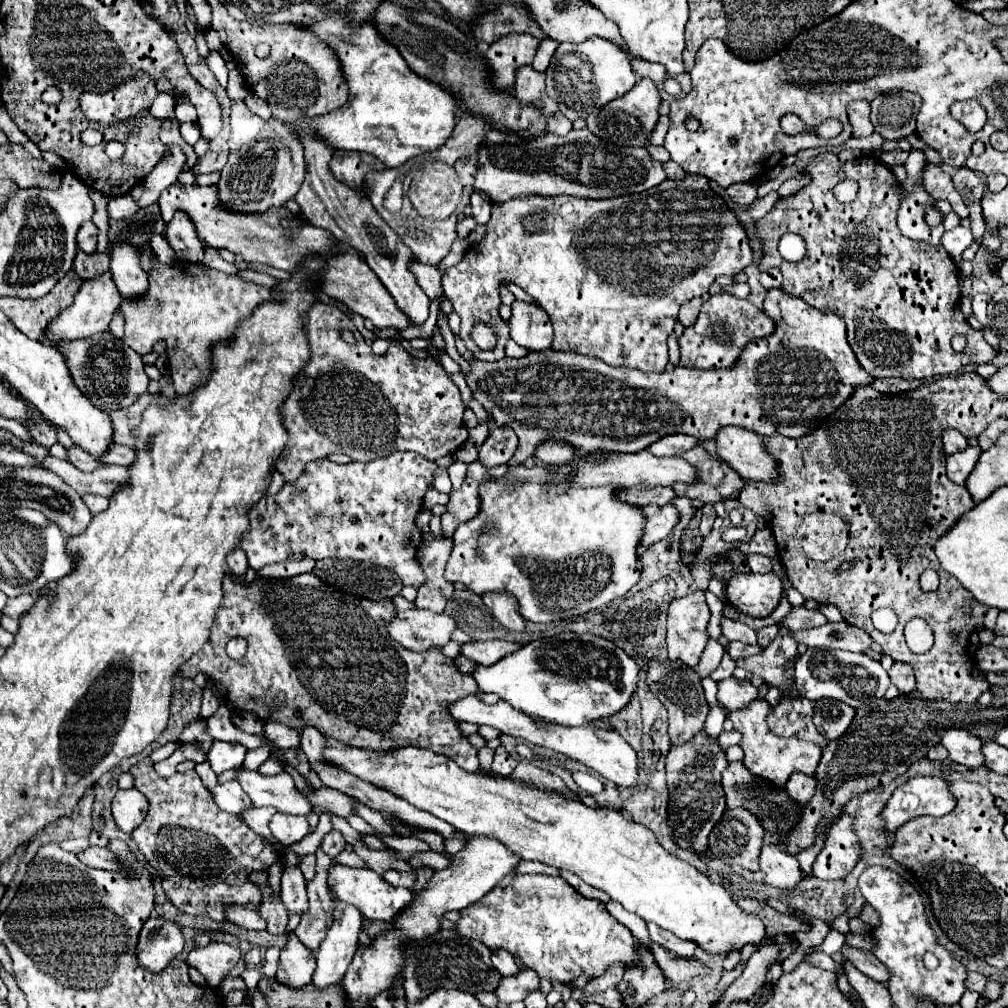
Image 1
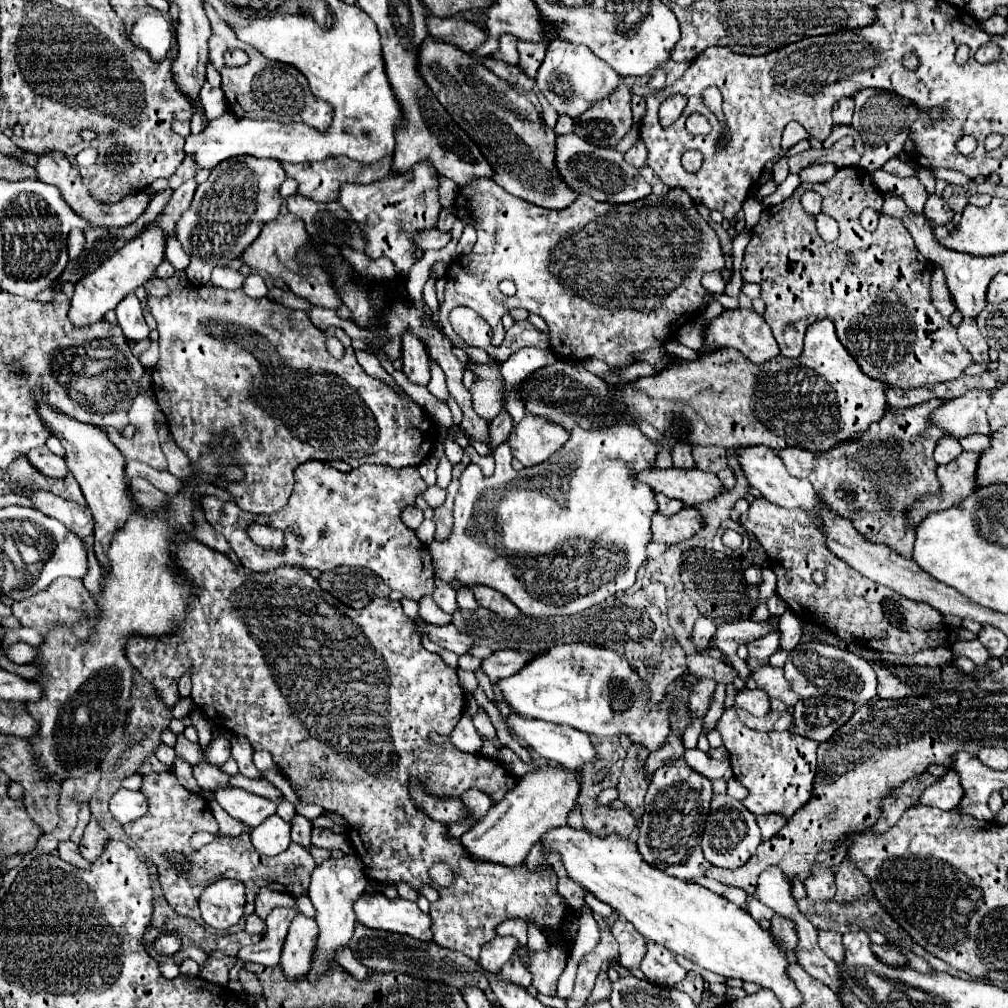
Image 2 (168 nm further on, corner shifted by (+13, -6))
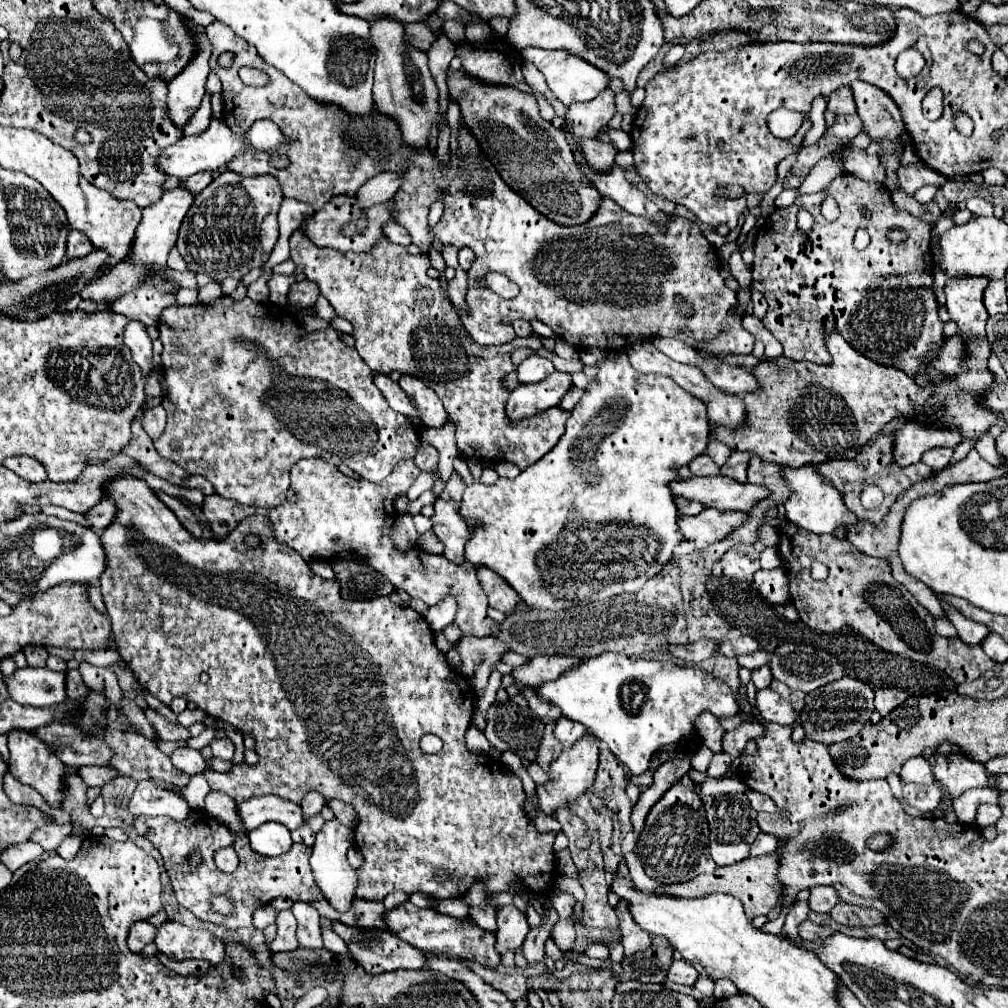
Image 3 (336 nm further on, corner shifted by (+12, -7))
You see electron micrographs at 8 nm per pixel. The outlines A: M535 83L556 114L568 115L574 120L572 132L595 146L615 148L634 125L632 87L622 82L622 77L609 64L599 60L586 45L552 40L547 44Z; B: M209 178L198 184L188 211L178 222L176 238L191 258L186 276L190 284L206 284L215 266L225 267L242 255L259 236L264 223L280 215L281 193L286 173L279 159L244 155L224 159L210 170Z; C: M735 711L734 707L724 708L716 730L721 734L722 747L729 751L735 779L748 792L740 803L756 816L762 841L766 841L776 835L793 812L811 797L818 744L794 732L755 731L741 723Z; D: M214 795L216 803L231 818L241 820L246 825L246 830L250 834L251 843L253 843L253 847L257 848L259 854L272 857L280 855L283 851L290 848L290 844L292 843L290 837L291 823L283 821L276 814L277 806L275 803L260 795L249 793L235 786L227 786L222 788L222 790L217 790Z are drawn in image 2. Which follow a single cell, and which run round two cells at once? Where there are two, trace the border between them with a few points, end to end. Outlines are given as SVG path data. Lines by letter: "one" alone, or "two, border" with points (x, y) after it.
A: two, border (622, 82), (612, 92), (595, 102), (574, 120)
B: one
C: two, border (756, 816), (761, 813), (775, 811), (781, 812), (787, 818)
D: two, border (275, 814), (273, 813), (265, 818), (249, 831)

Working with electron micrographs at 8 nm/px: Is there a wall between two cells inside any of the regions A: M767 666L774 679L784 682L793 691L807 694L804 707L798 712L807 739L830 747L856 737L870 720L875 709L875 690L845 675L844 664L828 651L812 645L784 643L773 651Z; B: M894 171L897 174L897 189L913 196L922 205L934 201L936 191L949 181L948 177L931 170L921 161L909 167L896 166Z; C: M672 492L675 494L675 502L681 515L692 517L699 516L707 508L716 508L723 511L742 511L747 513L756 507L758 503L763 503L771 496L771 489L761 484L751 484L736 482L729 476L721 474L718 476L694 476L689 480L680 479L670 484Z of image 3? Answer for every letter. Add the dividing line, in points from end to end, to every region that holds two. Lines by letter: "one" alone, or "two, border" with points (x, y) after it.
A: two, border (845, 675), (825, 684), (806, 693)
B: two, border (938, 187), (934, 184), (923, 185), (913, 196)
C: two, border (675, 497), (682, 495), (686, 498), (695, 499), (707, 506)

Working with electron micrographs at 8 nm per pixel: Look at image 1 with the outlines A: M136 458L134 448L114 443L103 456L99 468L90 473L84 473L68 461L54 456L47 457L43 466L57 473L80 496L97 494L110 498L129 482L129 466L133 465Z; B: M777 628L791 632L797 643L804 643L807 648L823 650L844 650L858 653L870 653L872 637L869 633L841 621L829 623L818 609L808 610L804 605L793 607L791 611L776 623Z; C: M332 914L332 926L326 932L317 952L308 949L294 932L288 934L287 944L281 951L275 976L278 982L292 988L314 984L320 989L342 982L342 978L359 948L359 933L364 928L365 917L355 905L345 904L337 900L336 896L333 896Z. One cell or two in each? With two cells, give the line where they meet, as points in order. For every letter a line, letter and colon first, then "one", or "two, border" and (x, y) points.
A: two, border (101, 463), (115, 463), (128, 467)
B: two, border (827, 622), (819, 626), (801, 628), (791, 632)
C: two, border (315, 952), (316, 966), (312, 973), (313, 983)

